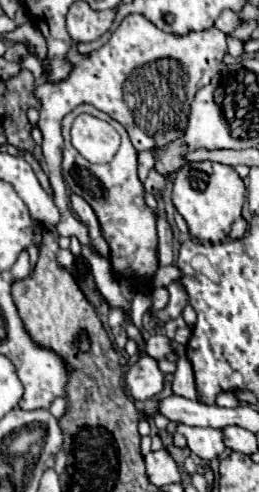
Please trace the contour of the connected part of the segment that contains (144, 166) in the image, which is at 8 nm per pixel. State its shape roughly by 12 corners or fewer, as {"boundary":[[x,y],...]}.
{"boundary":[[139,153],[139,179],[147,179],[153,169],[153,153]]}

